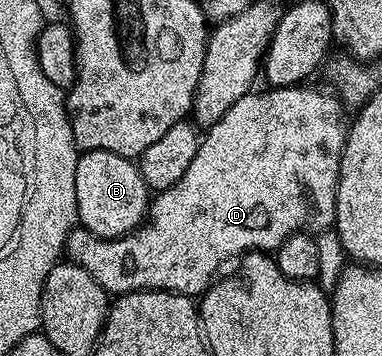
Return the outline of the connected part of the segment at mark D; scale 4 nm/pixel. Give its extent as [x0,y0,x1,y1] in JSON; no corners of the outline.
[65,83,348,299]

